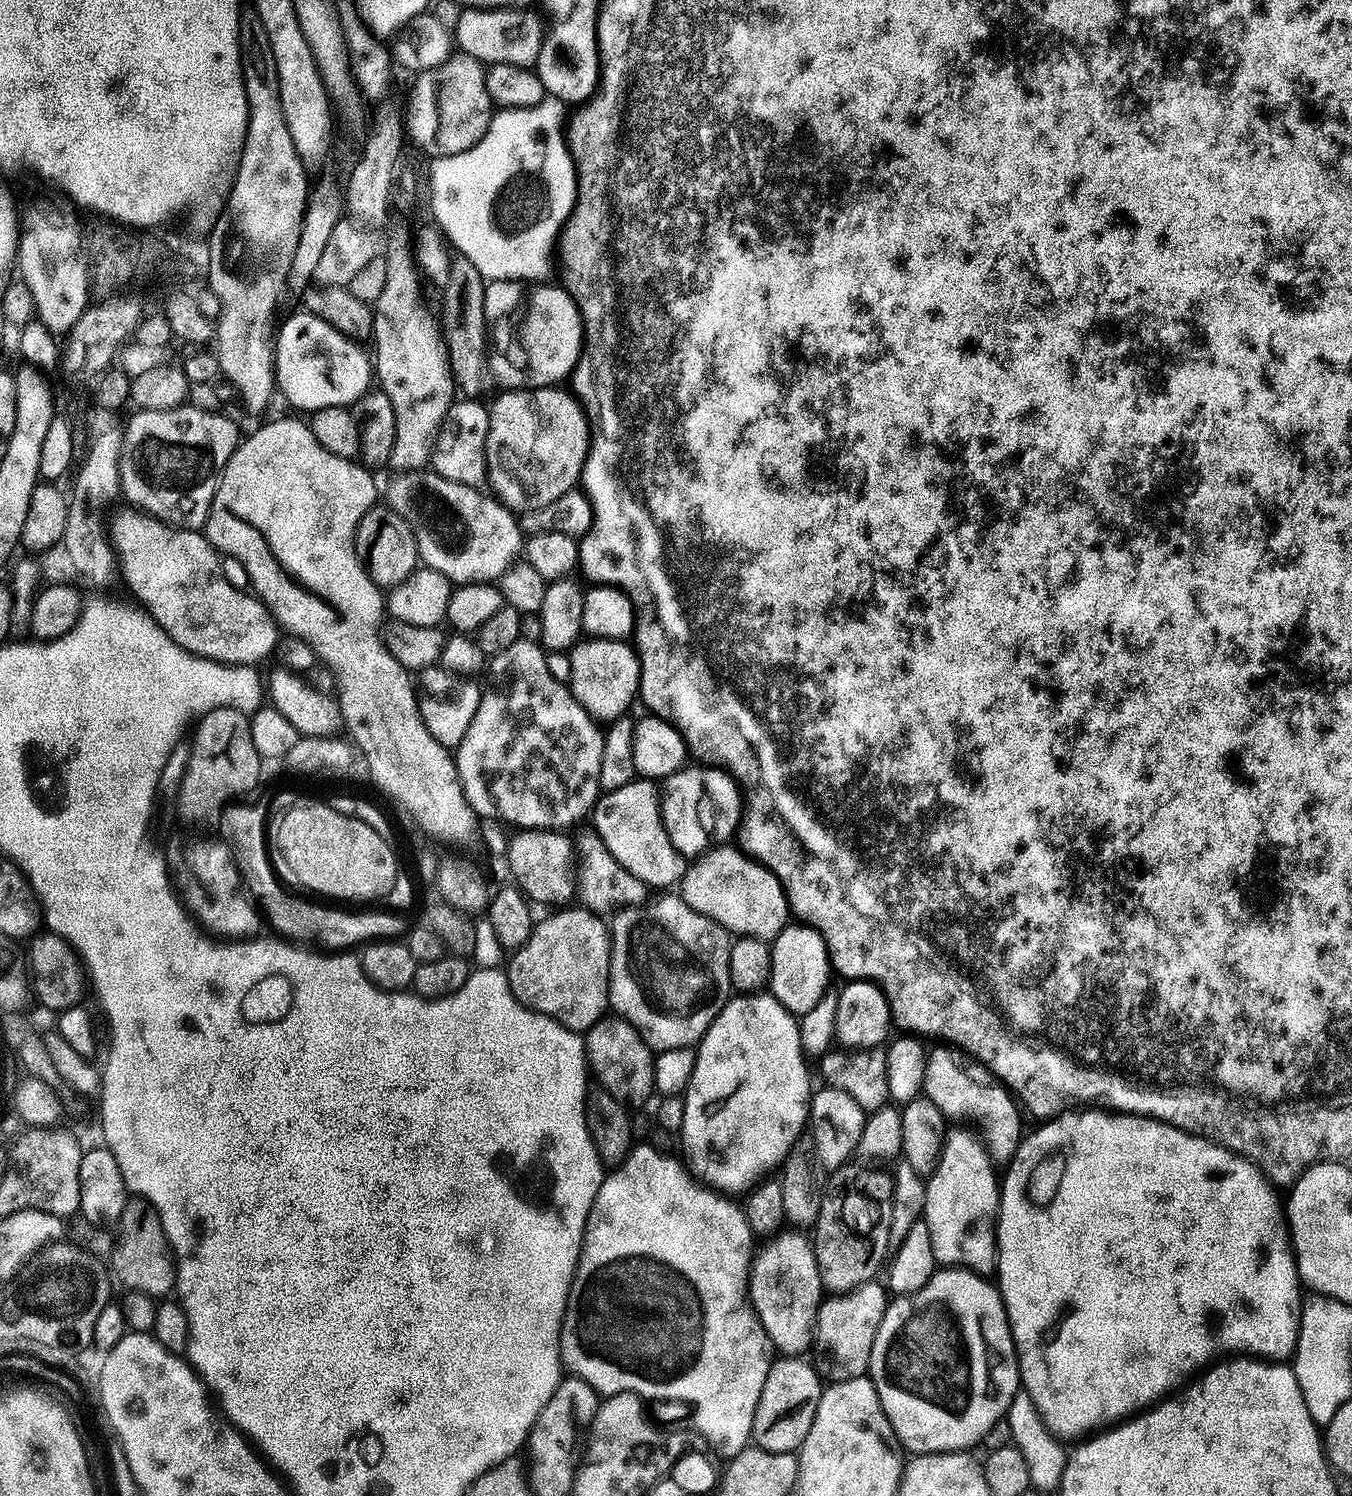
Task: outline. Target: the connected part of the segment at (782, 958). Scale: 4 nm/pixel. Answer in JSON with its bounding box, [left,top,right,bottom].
[768,922,833,1018]

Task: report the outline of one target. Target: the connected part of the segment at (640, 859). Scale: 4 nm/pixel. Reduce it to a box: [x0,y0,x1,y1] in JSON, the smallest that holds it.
[590,778,686,890]

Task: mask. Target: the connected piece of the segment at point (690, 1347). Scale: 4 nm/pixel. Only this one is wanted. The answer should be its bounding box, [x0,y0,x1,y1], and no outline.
[560,1142,774,1458]

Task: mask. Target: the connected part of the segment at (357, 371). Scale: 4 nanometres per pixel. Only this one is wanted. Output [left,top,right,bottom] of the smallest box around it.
[276,310,374,414]

